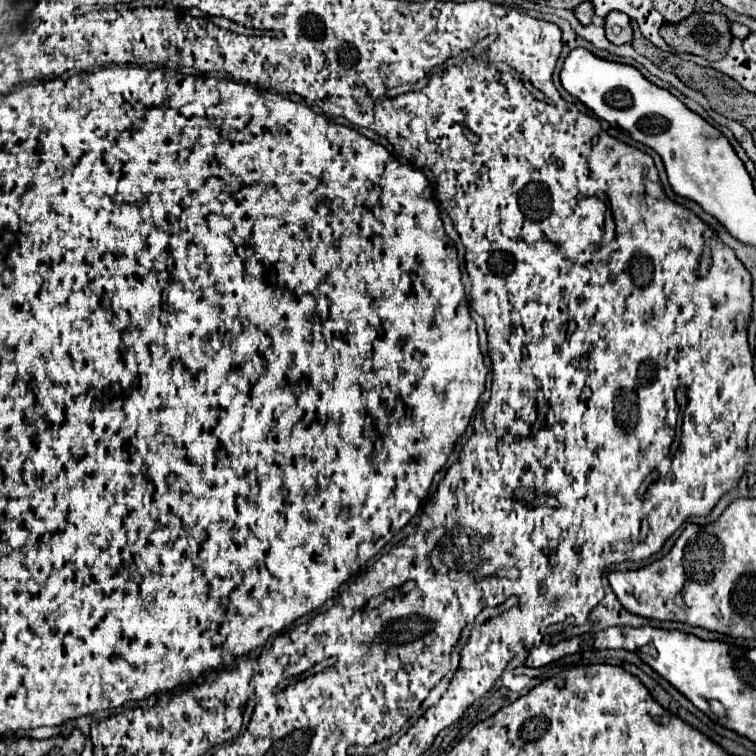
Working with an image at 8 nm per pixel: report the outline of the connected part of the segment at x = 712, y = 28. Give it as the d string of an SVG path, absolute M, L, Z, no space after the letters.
M693 12L679 24L663 24L661 36L673 50L697 54L705 60L721 60L733 38L727 18L719 12Z

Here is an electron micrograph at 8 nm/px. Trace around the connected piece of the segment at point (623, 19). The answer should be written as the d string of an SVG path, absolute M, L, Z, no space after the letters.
M611 12L605 18L605 32L613 44L625 44L625 42L633 40L631 20L629 20L629 16L625 16L621 12Z

